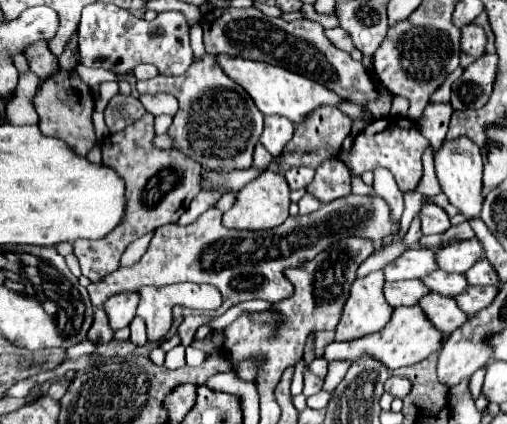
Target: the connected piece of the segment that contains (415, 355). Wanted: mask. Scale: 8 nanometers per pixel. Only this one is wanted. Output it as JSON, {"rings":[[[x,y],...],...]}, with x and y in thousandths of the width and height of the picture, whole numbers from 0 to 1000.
{"rings":[[[819,719],[819,724],[775,729],[767,762],[744,785],[720,790],[720,795],[700,800],[700,804],[680,804],[680,809],[657,804],[641,823],[641,847],[645,851],[704,851],[708,842],[728,837],[728,842],[751,851],[767,875],[775,875],[775,870],[819,861],[819,856],[834,851],[838,842],[858,833],[870,818],[870,809],[874,809],[870,781],[854,776],[854,767],[846,767],[834,733]]]}

